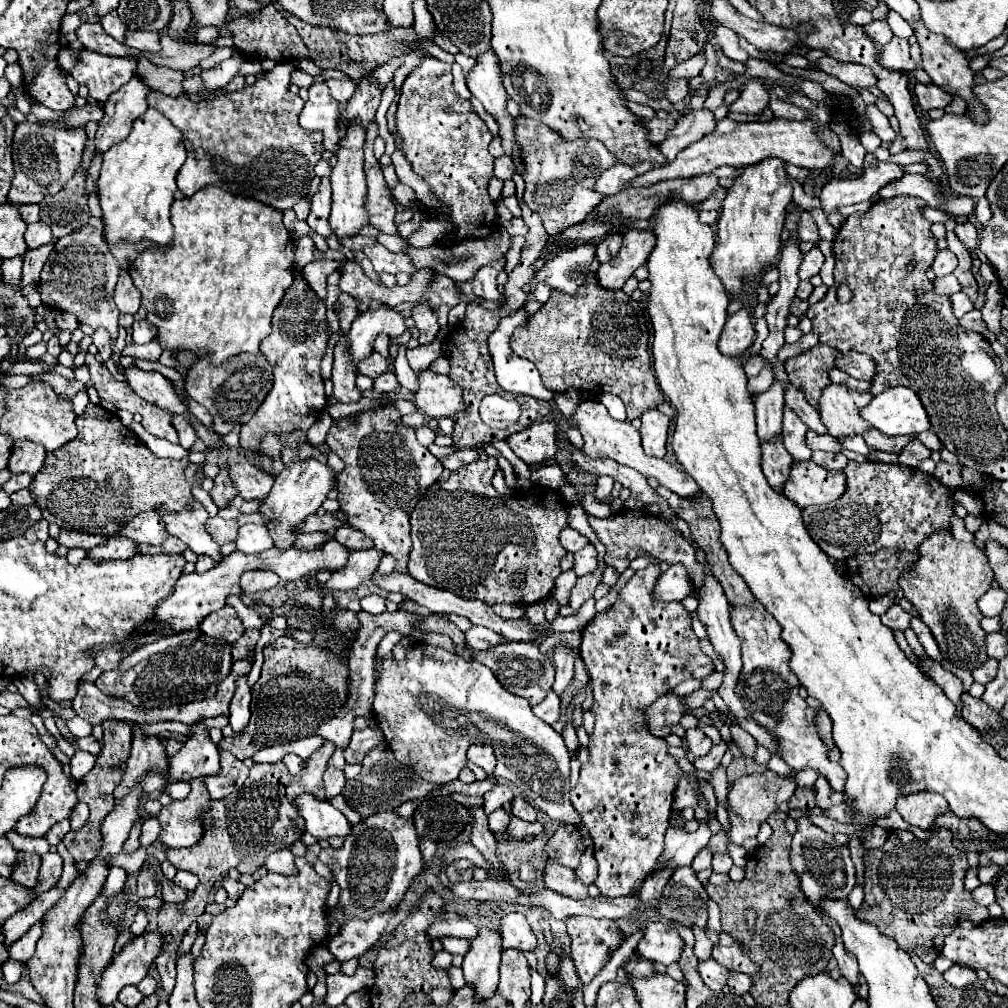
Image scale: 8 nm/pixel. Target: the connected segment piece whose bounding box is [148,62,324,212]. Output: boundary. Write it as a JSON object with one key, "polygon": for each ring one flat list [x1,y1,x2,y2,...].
{"polygon":[[278,62,274,70,258,74,252,86,244,86,244,90,240,92,222,92,200,102,192,102,188,96,174,98,162,92,148,94,148,106,162,112,180,132,184,132,182,142,186,146,188,158,178,170,176,184,186,198,190,198,204,186,218,186,226,188,226,192,252,198,284,212,290,210,302,196,306,196,308,186,314,178,314,166,322,158,320,154,324,152,324,148,320,148,320,136,308,136,308,132,304,132,298,124,298,114,304,102,298,94,292,94,288,90,292,70,294,64]]}

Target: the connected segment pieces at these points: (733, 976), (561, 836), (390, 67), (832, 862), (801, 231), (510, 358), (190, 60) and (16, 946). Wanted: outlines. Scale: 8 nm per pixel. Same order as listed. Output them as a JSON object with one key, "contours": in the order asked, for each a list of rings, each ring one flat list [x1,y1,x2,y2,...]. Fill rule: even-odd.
{"contours":[[[730,972,730,978,728,978,728,982,726,982,726,984,730,986,730,990,732,990,732,992,736,992,738,996,742,996,742,994,746,994,746,992,750,990,750,986,752,986,752,978,750,978,748,974]],[[570,824,560,826,546,846,546,858,556,860,568,868,576,868,582,854,584,854,582,836,578,828]],[[392,58,386,64,381,65,372,75,374,82,378,82,378,87,382,91,387,82,391,81,393,78,394,72,402,65,403,60,399,58]],[[808,816,796,818,796,824,798,824,798,830,792,838,790,856,792,856,792,866,800,878,802,892,808,896,808,900,812,904,816,904,816,900,820,900,820,896,834,896,838,900,848,898,848,894,852,892,852,888,856,884,856,870,850,860,848,846,838,844,838,848,836,848,834,836,824,832,822,828,814,826]],[[804,210,804,212,800,214,800,220,798,220,798,236,800,236,802,242,806,242,806,240,808,240,808,242,814,242,814,244,820,242,818,228,816,228,814,218,810,216,808,210]],[[520,308,514,314,514,318,500,320,500,326,488,338,488,348,490,348,492,358,494,358,496,378,498,378,498,384,506,392,528,394,528,396,552,402,554,394,548,388,544,388,540,374,536,372,536,366,530,360,516,356,508,344,516,324,522,324,528,317,524,308]],[[162,34,162,52,158,52,156,56,146,54,146,58,156,66,168,66,172,70,186,72,190,68,196,68,200,60,208,58,214,50,216,46,212,44,198,44,190,40,172,40,168,34]],[[41,923,34,925,20,940,12,944,10,958,12,960,28,960,34,954,34,948,41,936]]]}

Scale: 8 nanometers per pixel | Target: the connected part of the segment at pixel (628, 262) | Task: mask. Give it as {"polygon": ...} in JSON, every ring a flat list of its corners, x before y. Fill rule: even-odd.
{"polygon":[[650,230,626,232,620,252,610,262,600,264,600,268,596,270,596,280,600,282,600,286,608,290,620,290,624,282,634,274,634,270,646,262,654,242,656,238]]}

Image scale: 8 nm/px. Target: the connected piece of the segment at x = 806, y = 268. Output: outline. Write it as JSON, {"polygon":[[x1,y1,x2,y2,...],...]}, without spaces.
{"polygon":[[814,246,810,252,804,254,802,258,802,264,800,264,800,270,798,270,798,276,800,280,810,280,814,274,820,272,820,266,824,264,824,254,820,252,818,246]]}

